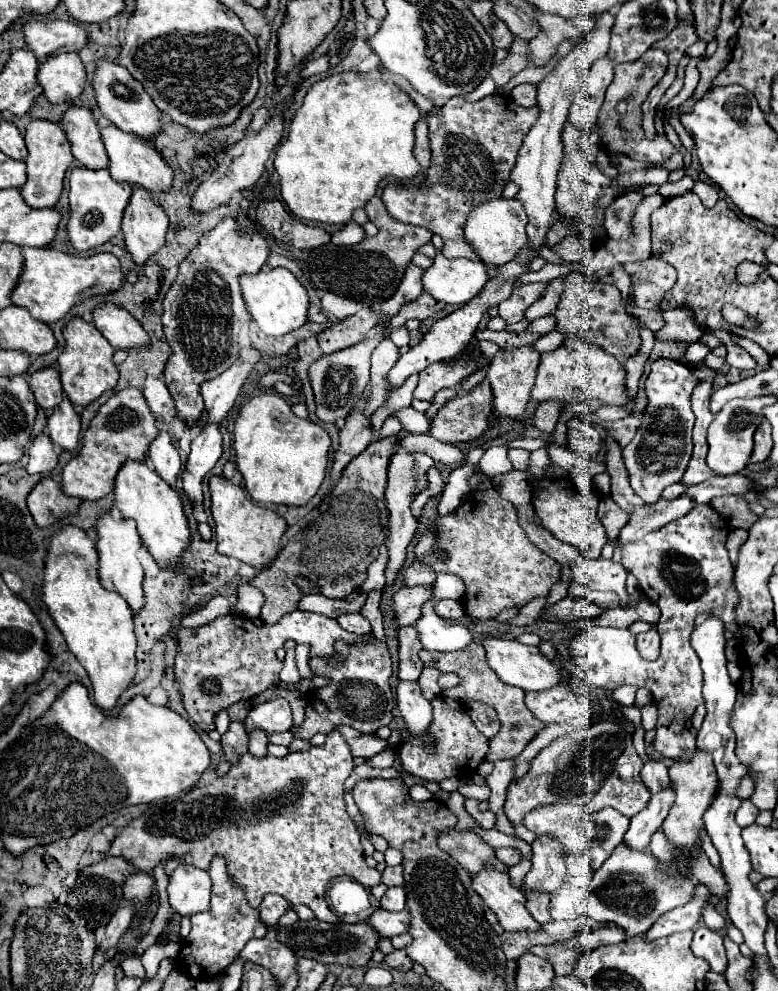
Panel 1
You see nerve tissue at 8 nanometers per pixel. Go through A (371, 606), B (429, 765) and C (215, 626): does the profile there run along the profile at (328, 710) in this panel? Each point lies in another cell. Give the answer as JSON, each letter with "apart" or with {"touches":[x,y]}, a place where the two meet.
{"A":{"touches":[377,637]},"B":"apart","C":{"touches":[333,647]}}

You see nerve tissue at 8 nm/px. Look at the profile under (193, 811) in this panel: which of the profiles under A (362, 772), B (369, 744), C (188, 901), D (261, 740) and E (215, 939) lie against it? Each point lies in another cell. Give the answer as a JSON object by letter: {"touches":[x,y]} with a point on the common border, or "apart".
{"A":{"touches":[347,778]},"B":{"touches":[346,742]},"C":{"touches":[194,865]},"D":{"touches":[255,756]},"E":{"touches":[231,879]}}

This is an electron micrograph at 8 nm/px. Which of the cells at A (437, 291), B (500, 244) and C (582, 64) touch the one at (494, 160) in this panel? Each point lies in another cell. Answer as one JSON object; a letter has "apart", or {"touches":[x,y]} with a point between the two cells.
{"A":{"touches":[454,257]},"B":{"touches":[466,221]},"C":{"touches":[522,141]}}

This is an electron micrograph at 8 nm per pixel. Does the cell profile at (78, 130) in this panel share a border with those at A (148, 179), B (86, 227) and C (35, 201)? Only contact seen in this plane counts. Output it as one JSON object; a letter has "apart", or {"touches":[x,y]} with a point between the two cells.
{"A":{"touches":[103,145]},"B":{"touches":[93,169]},"C":{"touches":[68,140]}}

